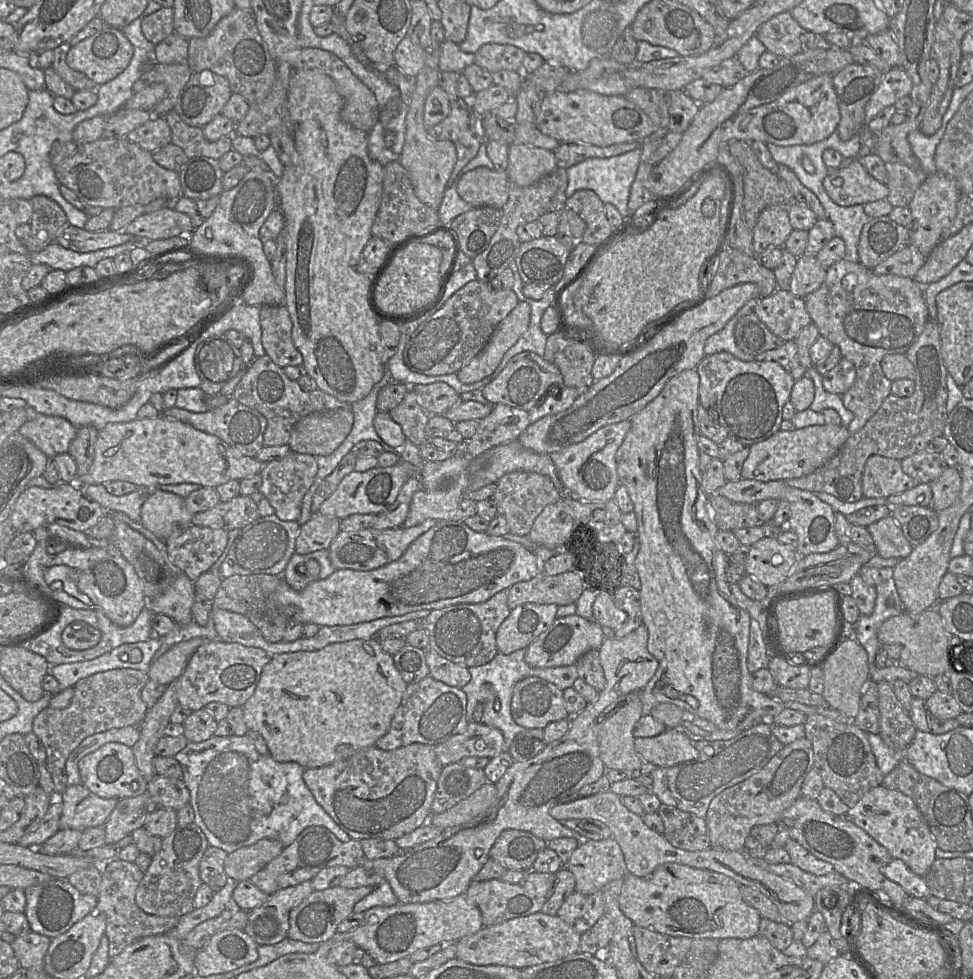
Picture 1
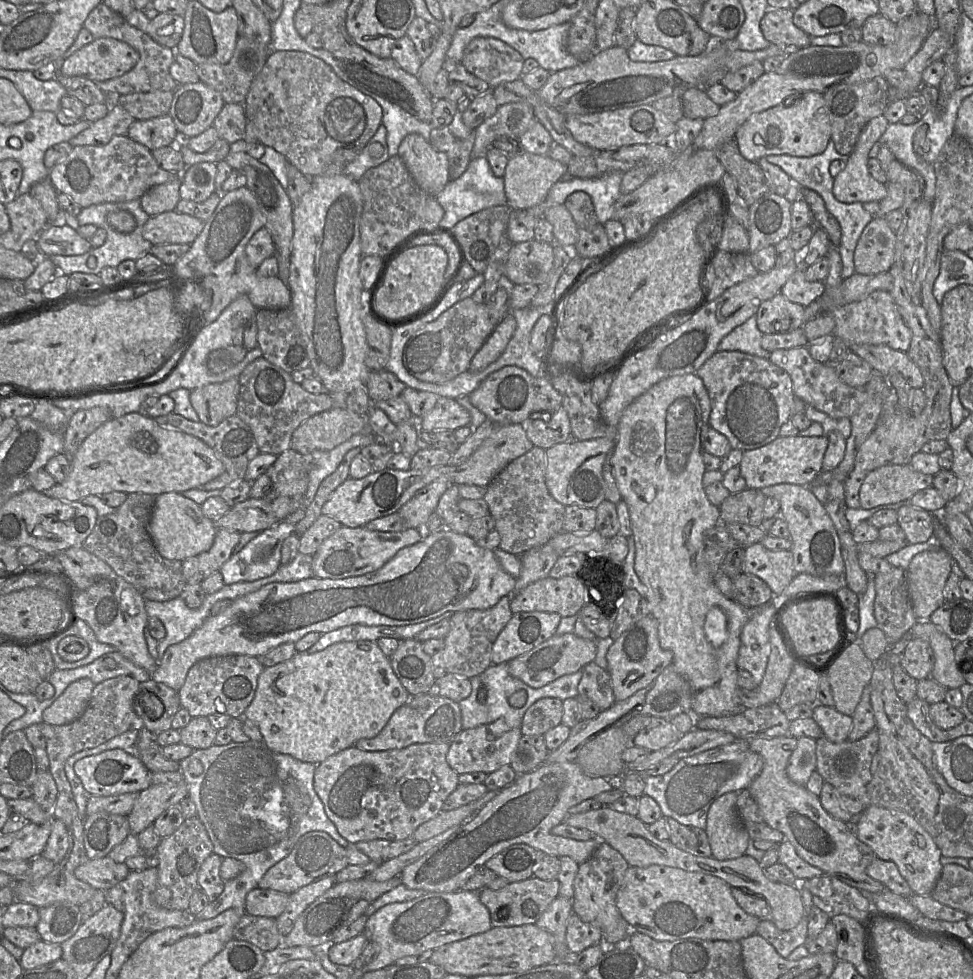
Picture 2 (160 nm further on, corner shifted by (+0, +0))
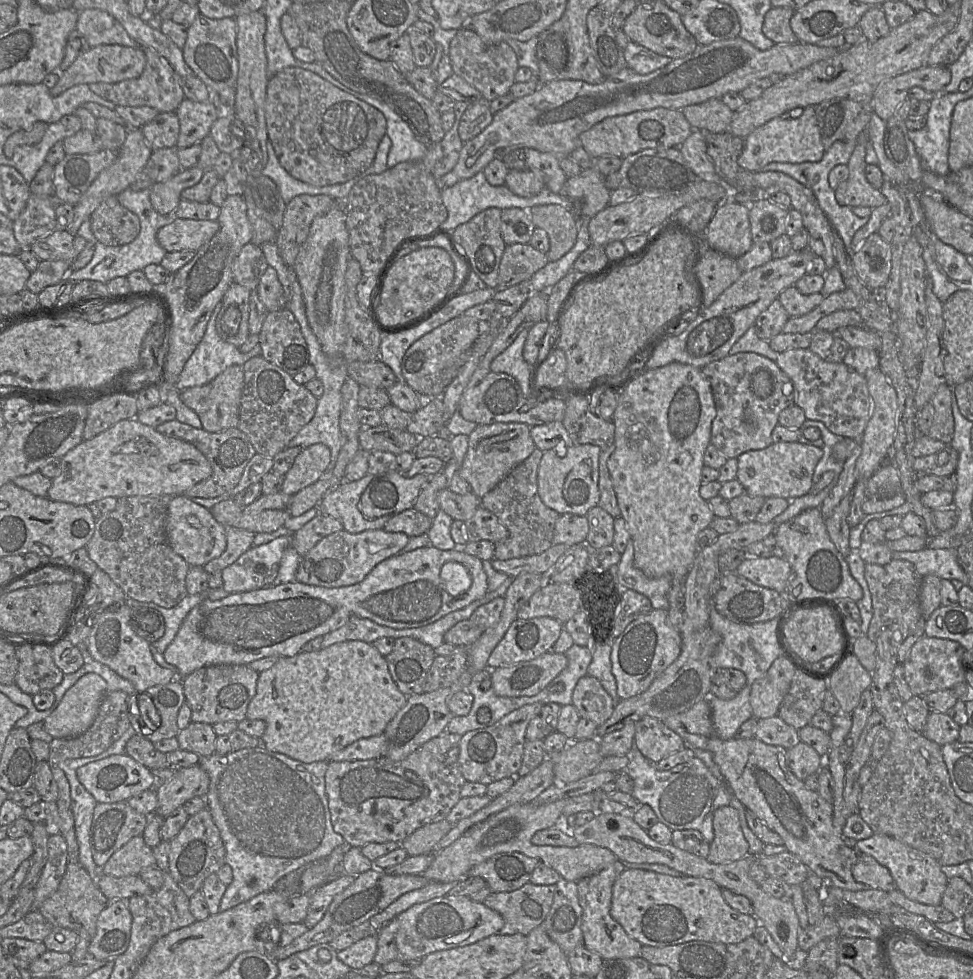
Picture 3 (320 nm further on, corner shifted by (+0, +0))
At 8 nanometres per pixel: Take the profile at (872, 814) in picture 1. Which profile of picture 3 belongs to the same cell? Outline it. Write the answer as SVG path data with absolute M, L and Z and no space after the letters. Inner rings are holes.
M873 834L867 839L857 841L856 850L858 853L872 856L879 864L886 867L890 871L897 889L908 899L932 906L941 904L948 878L941 870L942 866L933 857L882 834Z

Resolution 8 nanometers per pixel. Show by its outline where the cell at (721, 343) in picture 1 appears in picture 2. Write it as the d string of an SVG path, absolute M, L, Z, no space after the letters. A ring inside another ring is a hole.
M755 315L751 316L723 337L718 345L718 351L740 351L768 359L770 352L762 348L762 336L763 333L757 327Z

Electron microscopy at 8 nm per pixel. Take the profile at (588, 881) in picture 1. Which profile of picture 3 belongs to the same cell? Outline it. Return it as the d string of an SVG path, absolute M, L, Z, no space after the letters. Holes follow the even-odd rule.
M617 859L602 871L577 882L578 901L582 908L583 943L588 950L598 954L603 960L638 957L641 952L642 945L630 937L610 914L612 888L618 876L625 869L625 865Z

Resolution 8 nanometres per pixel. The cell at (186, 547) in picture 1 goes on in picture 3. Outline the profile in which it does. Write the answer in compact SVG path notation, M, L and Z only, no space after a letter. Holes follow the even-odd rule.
M227 528L226 537L227 546L223 554L203 566L208 574L222 571L247 552L252 547L255 533L245 529Z

